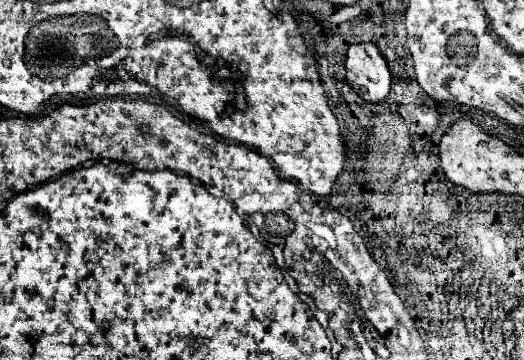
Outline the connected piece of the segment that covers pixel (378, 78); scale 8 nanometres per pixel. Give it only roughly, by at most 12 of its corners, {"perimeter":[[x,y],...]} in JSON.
{"perimeter":[[347,49],[347,83],[365,101],[389,95],[391,73],[379,53]]}

